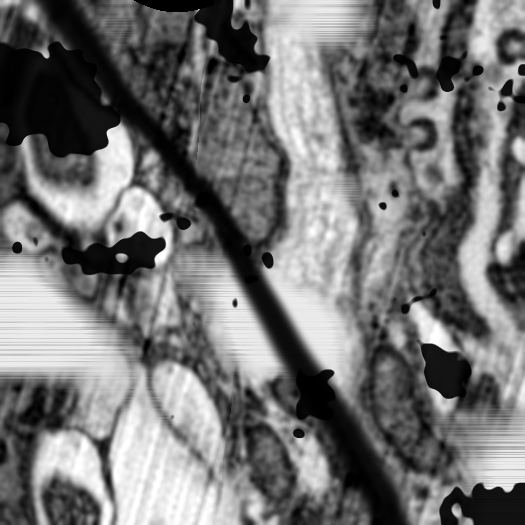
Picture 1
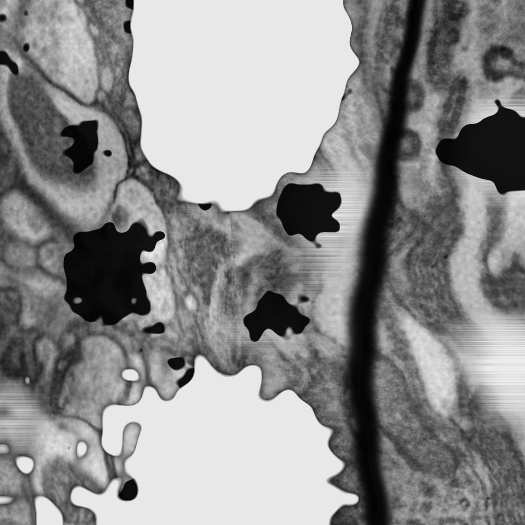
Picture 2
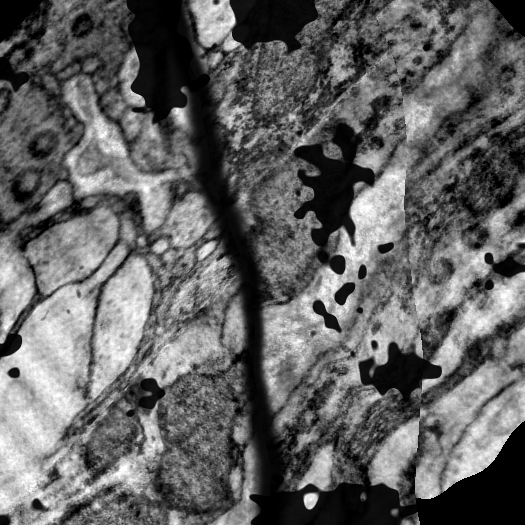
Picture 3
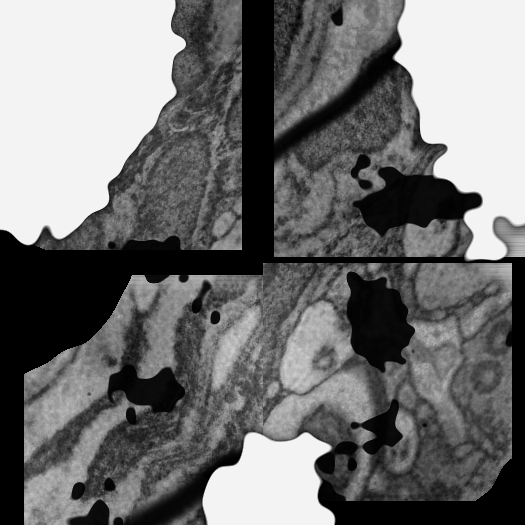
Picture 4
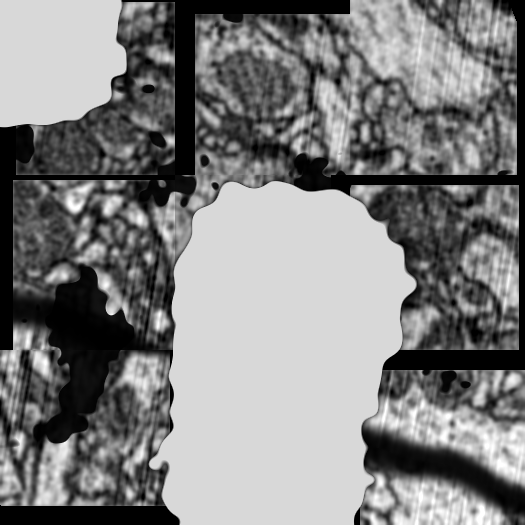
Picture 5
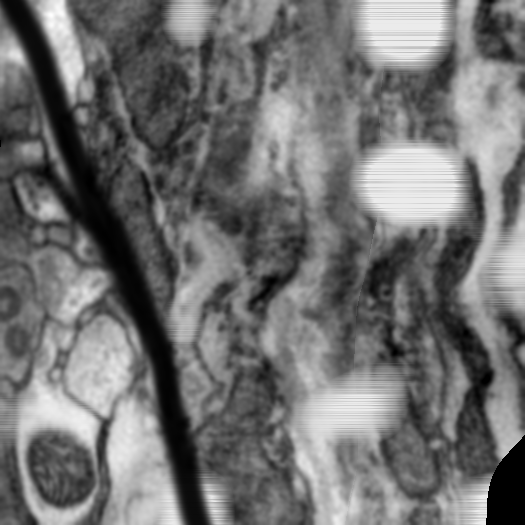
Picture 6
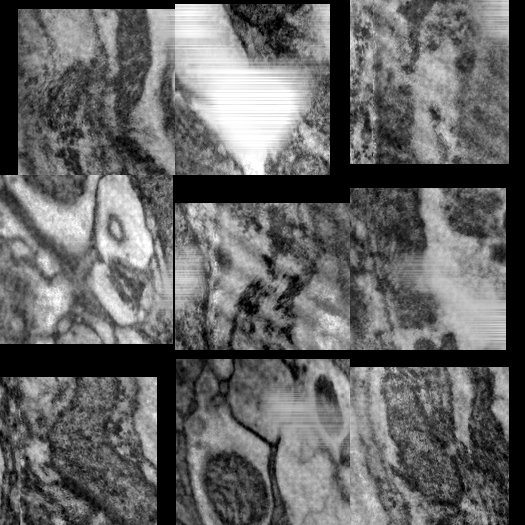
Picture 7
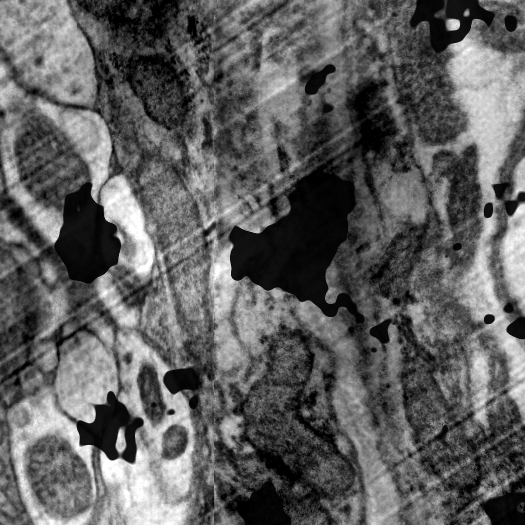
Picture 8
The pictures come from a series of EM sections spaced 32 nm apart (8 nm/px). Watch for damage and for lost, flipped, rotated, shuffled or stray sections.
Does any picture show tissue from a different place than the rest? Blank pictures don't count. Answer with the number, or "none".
5

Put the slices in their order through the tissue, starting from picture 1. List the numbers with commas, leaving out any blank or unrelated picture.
1, 2, 3, 4, 6, 7, 8

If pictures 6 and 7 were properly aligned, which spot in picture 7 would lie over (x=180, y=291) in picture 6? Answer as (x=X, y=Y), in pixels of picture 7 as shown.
(x=213, y=294)

